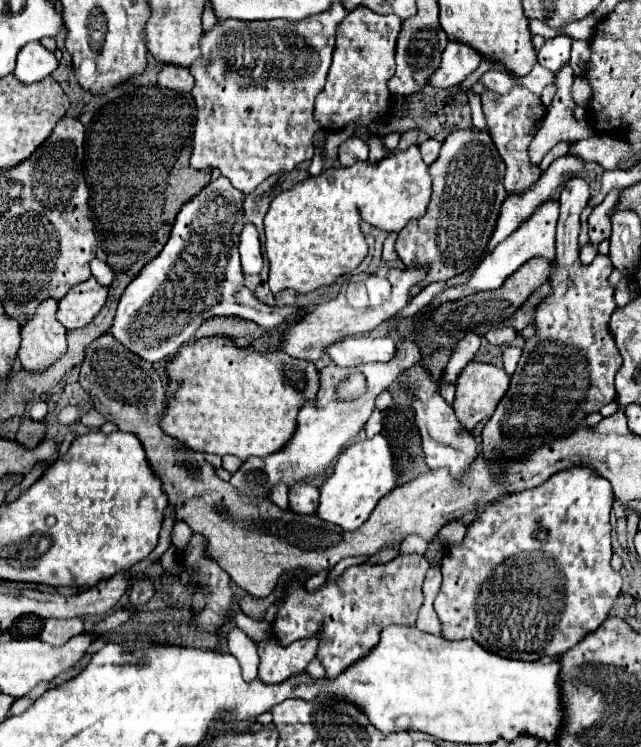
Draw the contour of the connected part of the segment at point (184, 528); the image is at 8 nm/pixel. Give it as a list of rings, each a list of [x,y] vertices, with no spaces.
[[[176,522],[171,534],[172,544],[181,551],[185,550],[188,546],[191,535],[192,531],[185,522]]]

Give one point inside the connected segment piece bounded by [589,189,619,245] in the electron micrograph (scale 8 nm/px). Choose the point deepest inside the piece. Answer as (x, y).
(599, 225)

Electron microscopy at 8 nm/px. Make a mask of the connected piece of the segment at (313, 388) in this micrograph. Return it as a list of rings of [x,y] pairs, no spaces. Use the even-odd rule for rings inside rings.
[[[223,335],[203,339],[203,345],[185,345],[167,365],[167,375],[181,379],[175,397],[169,399],[161,417],[161,427],[171,437],[183,441],[189,449],[215,455],[235,455],[239,459],[267,457],[283,449],[295,433],[297,413],[305,403],[313,403],[319,391],[319,371],[313,363],[293,361],[285,353],[265,353],[237,349]]]

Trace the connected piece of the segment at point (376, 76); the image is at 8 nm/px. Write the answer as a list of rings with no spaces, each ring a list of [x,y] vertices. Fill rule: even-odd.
[[[357,7],[351,13],[347,13],[345,21],[337,27],[337,45],[335,45],[333,63],[327,75],[327,83],[317,95],[315,107],[313,107],[313,117],[323,131],[341,131],[349,123],[369,127],[371,123],[383,123],[387,119],[393,105],[387,81],[395,75],[395,41],[399,31],[401,31],[401,19],[393,13],[379,15],[365,7]]]

